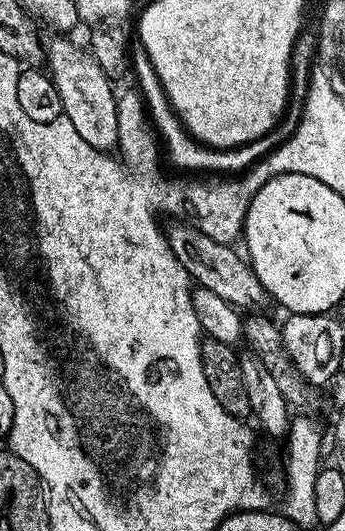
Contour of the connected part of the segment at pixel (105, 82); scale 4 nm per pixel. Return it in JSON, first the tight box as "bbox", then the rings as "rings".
{"bbox":[46,36,118,151],"rings":[[[52,36],[46,42],[46,70],[50,75],[60,97],[60,109],[63,117],[70,120],[78,136],[86,140],[96,150],[111,151],[118,142],[117,95],[112,94],[113,83],[102,72],[102,68],[93,60],[91,53],[79,50],[64,36]]]}

